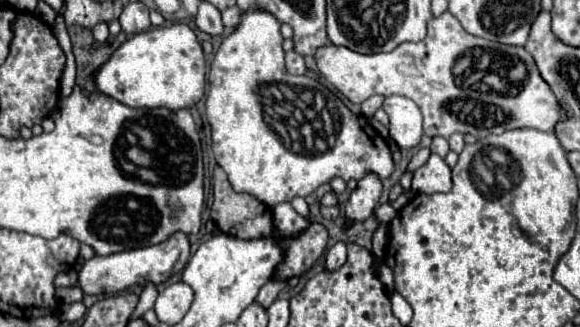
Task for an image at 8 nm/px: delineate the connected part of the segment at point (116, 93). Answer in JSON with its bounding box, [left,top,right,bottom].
[94,23,206,109]

